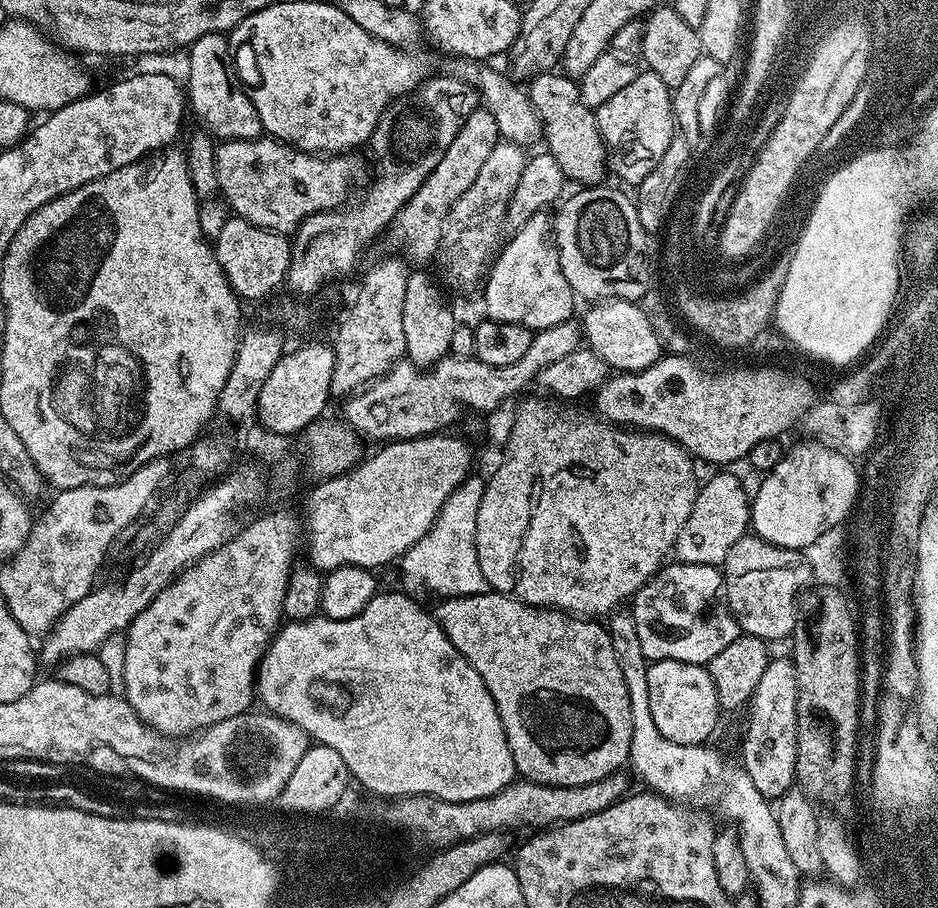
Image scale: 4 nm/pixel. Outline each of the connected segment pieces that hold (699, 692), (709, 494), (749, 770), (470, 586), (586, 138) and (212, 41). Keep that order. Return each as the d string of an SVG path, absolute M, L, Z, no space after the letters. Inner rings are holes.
M658 660L648 666L648 701L654 726L670 742L679 744L703 745L704 740L716 728L722 717L718 694L703 664L678 662L677 660Z
M720 470L717 472L720 472L717 476L712 476L705 484L703 481L699 485L692 513L686 518L682 530L678 530L674 556L679 563L723 565L726 554L730 554L730 546L734 546L734 542L738 542L742 537L749 535L752 518L749 493L744 493L743 482L738 477L731 476L728 473L731 471Z
M788 658L769 659L766 674L762 674L758 686L752 692L752 699L746 705L748 729L744 732L744 745L740 748L739 759L746 774L750 774L750 782L754 782L758 794L762 794L770 802L787 795L797 783L795 772L798 738L797 702L796 665Z
M477 474L469 475L468 479L452 491L450 498L442 506L438 518L410 546L410 550L402 557L404 572L416 584L437 592L437 597L473 596L479 592L489 591L486 578L478 566L478 550L476 549L476 519L478 505L482 502L485 477Z
M553 70L551 72L539 72L537 76L531 77L531 79L527 81L526 91L528 97L530 98L530 102L534 106L534 110L537 112L537 114L540 115L540 123L542 125L543 132L542 136L545 141L548 139L548 144L546 144L547 151L552 153L553 158L558 162L558 166L562 166L562 170L564 171L565 177L567 177L569 181L577 180L577 185L580 186L599 185L601 181L603 181L600 179L602 179L604 176L604 168L606 172L606 165L609 163L610 153L605 145L603 136L601 136L600 134L600 127L596 125L596 114L594 109L591 108L590 105L588 105L588 103L584 101L584 99L582 99L582 97L580 97L579 83L577 83L577 81L573 79L573 77L565 74L563 71L560 70Z
M222 32L206 34L198 38L187 49L188 55L188 88L186 84L186 104L192 112L201 120L203 127L207 129L213 137L221 141L226 140L259 140L261 139L264 127L258 118L258 110L254 110L254 102L251 95L242 85L236 81L236 72L232 69L232 48L228 45L229 37Z

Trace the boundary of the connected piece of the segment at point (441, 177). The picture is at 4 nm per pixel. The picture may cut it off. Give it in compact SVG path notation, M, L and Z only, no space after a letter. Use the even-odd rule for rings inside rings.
M477 106L464 119L458 134L454 134L454 142L450 142L446 154L442 154L442 162L438 162L438 166L430 170L426 182L418 186L406 206L402 206L400 213L392 219L386 229L387 235L392 235L408 251L407 259L413 265L424 266L427 260L429 263L435 257L440 249L442 226L446 214L450 214L450 206L454 206L454 202L458 202L458 198L462 198L462 194L466 194L466 190L474 186L474 178L478 178L486 158L490 158L490 150L494 150L494 146L501 143L501 140L494 114L490 114L483 106Z

